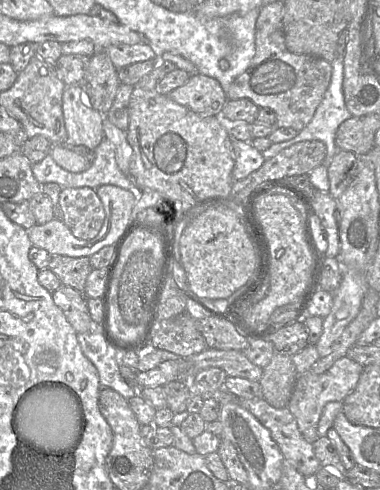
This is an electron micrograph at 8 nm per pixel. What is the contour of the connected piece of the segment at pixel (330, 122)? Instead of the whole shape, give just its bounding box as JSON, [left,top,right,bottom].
[262,56,352,166]

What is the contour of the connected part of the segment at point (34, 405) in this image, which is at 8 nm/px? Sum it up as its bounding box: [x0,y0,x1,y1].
[13,381,83,457]

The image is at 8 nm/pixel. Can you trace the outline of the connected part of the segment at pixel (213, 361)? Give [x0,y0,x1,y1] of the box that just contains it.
[177,348,263,388]

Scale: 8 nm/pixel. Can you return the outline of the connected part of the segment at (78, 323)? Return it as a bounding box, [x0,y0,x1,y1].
[52,285,100,333]

